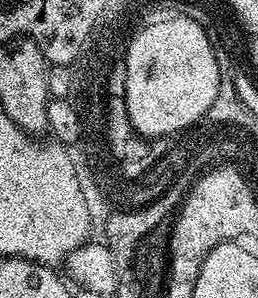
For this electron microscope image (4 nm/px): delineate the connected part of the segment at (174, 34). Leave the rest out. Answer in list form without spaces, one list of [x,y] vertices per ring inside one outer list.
[[[177,23],[174,27],[149,31],[137,43],[133,51],[133,72],[129,75],[129,97],[126,102],[132,130],[140,137],[147,139],[150,133],[163,129],[169,134],[180,134],[202,120],[209,107],[218,101],[221,70],[211,39],[212,34],[203,31],[198,23]]]

